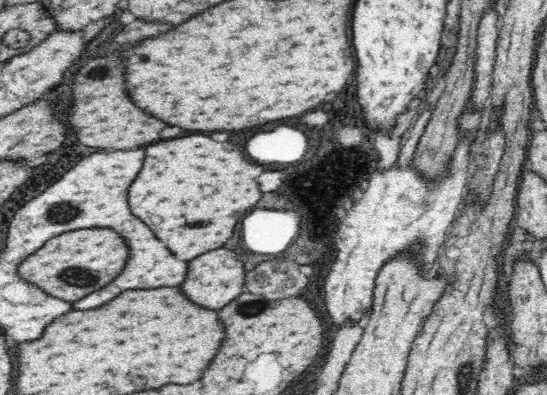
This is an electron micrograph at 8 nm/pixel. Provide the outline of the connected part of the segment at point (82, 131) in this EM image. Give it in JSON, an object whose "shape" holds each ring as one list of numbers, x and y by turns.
{"shape":[[110,54,104,58,95,58,83,65,73,76,70,88,70,100,66,110,66,128,78,138,80,144,88,148,134,148,142,144,150,144,158,140,158,134,166,128,164,122,136,108,124,88,122,62,118,54]]}

